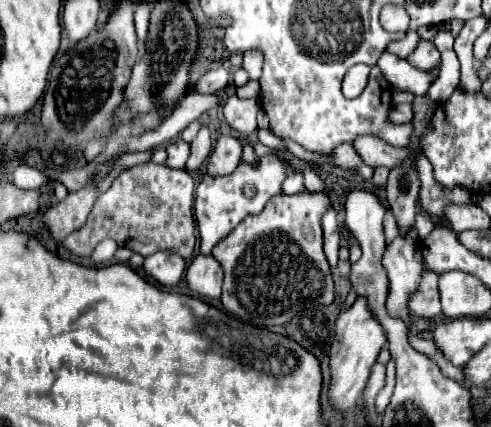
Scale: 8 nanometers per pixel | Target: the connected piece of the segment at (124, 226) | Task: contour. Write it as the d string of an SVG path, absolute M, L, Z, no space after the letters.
M144 163L122 171L110 185L106 193L98 197L94 203L88 221L64 239L68 251L80 257L88 257L92 249L102 239L114 239L120 247L128 247L134 253L144 257L172 249L180 253L184 259L192 257L196 245L194 233L194 179L184 169L170 169L166 165Z

